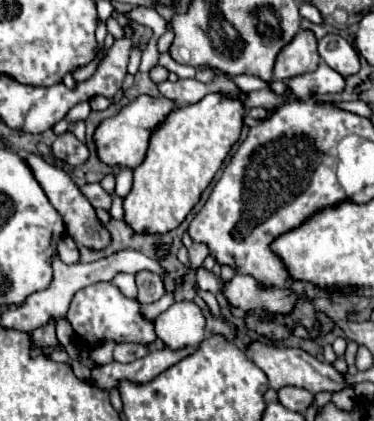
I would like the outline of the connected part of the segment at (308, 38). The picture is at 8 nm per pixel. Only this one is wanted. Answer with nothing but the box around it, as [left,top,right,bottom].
[274,30,320,80]

